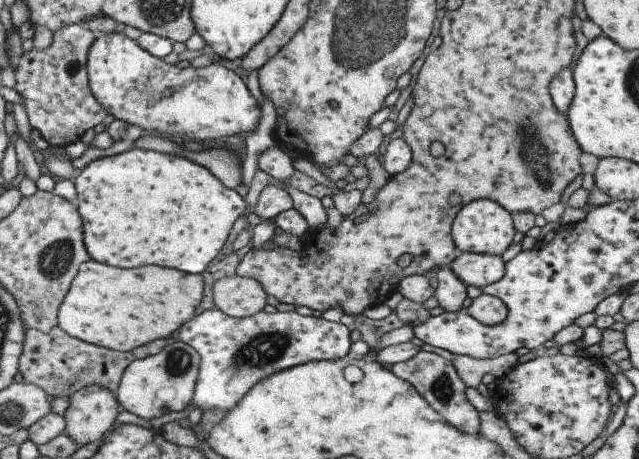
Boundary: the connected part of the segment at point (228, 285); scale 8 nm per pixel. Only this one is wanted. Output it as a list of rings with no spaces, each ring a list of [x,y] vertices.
[[[226,276],[212,285],[212,299],[224,315],[236,319],[250,317],[266,305],[266,293],[254,279]]]

